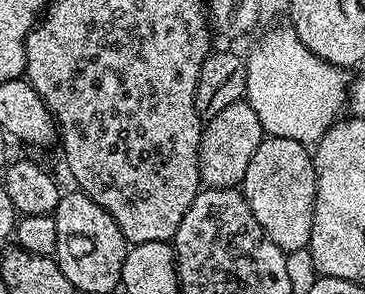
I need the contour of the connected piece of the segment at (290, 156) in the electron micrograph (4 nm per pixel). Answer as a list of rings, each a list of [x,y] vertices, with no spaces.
[[[267,136],[253,150],[249,167],[241,185],[245,202],[253,210],[253,218],[261,222],[261,230],[281,251],[291,253],[308,247],[313,230],[315,205],[315,162],[308,145],[293,138]]]

